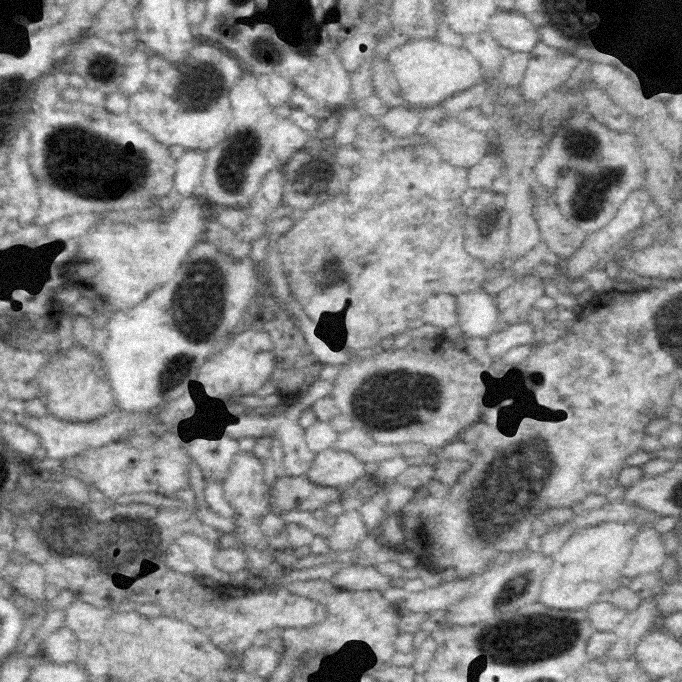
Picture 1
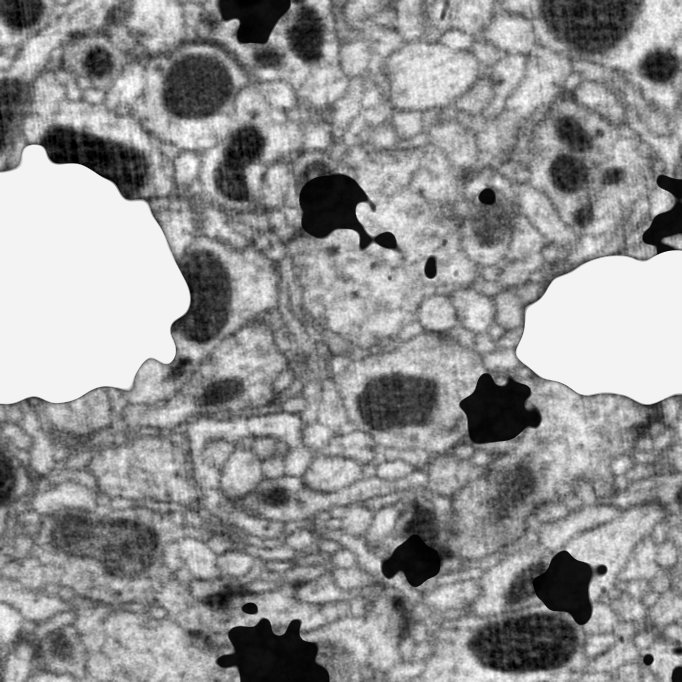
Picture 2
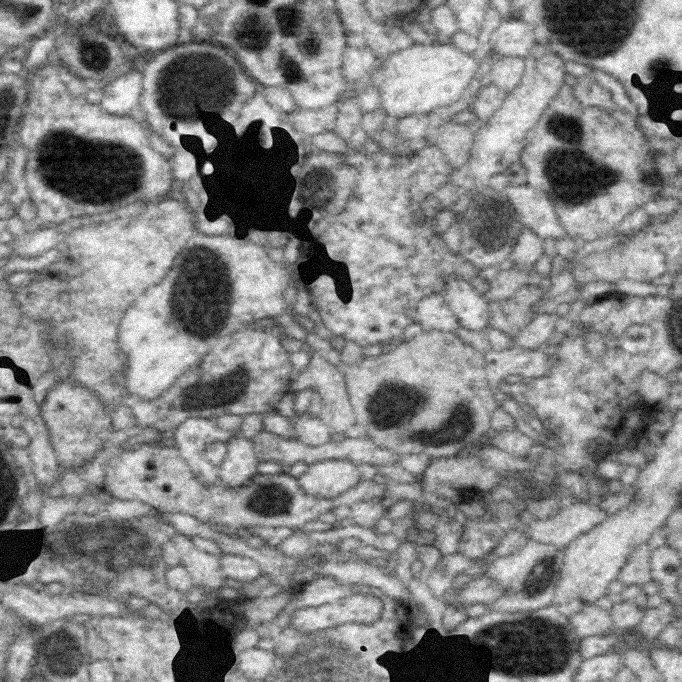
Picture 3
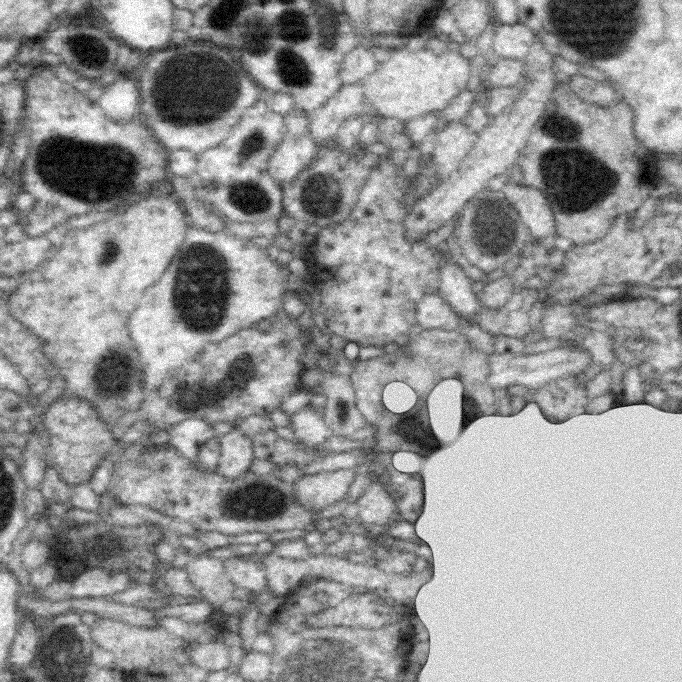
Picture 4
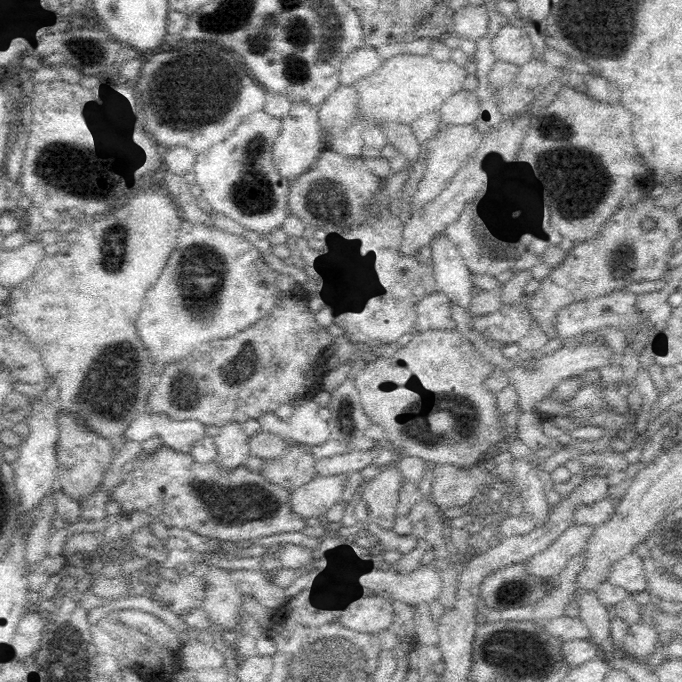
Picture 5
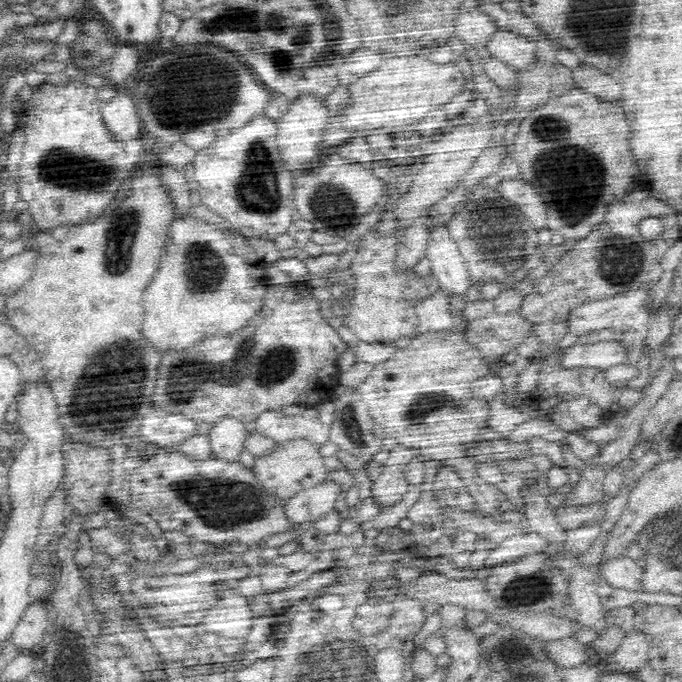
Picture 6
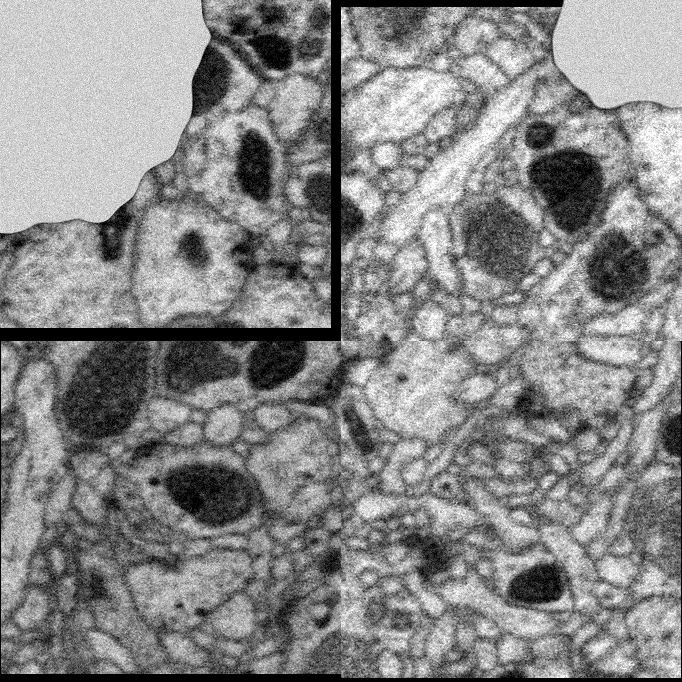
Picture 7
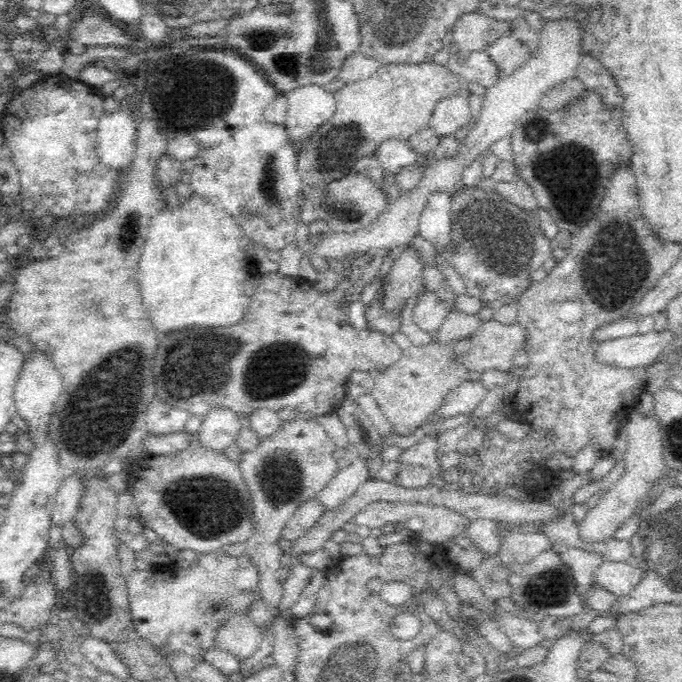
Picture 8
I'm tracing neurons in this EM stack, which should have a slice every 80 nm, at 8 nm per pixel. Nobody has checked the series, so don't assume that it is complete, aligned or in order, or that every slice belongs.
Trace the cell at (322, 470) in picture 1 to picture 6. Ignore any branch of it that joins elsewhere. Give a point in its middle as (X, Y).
(307, 506)

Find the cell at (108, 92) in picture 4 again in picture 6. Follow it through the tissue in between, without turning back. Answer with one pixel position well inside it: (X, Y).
(120, 113)

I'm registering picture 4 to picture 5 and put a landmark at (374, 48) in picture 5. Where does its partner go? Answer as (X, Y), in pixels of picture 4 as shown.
(374, 48)

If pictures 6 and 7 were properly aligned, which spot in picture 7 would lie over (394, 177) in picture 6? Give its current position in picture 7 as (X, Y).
(393, 183)

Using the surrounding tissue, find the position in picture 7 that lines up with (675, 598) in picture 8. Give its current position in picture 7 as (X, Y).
(673, 593)

